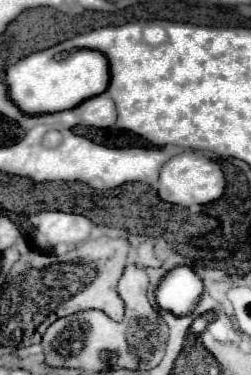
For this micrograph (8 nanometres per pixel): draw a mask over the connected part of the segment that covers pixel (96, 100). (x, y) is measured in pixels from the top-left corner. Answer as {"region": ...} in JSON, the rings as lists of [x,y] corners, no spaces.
{"region":[[[103,93],[103,97],[93,97],[81,103],[75,111],[85,125],[93,125],[93,127],[107,129],[113,127],[117,121],[115,101],[109,97],[109,93]]]}

